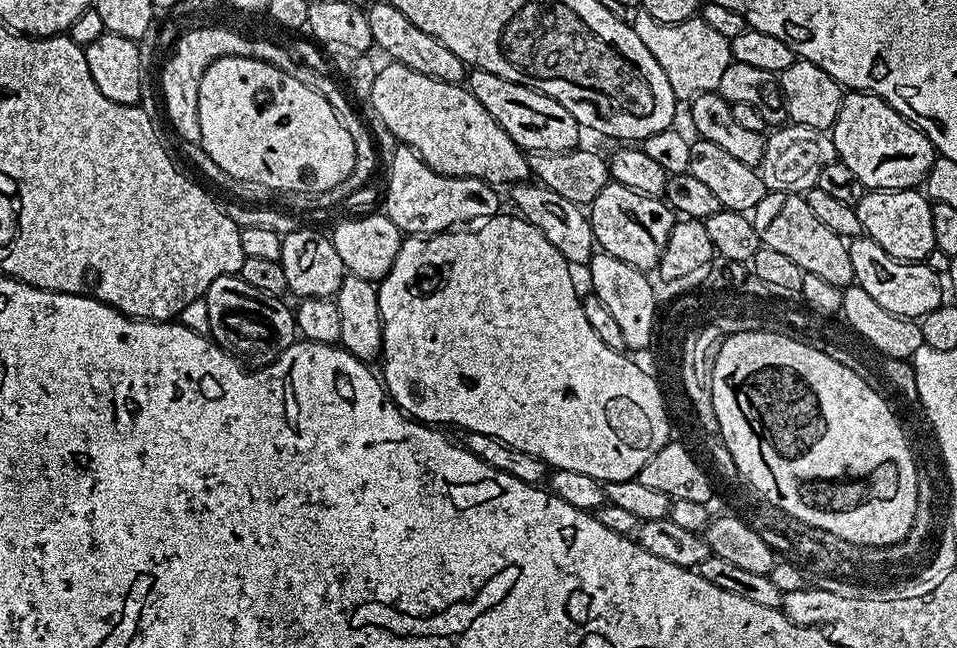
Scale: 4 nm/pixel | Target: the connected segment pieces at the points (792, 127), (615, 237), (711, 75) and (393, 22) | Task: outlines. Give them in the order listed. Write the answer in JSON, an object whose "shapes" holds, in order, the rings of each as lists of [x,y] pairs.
{"shapes":[[[[788,122],[770,132],[764,141],[764,153],[758,165],[760,177],[768,192],[808,192],[816,187],[818,174],[822,174],[825,166],[837,159],[836,147],[827,131]]],[[[609,182],[590,205],[595,243],[614,258],[641,270],[655,269],[664,257],[672,233],[674,212],[663,199],[647,196],[626,186]]],[[[643,10],[635,11],[633,15],[635,16],[630,22],[632,28],[638,34],[638,38],[641,38],[642,42],[645,43],[646,48],[650,50],[650,54],[662,66],[662,70],[665,70],[666,78],[670,81],[671,89],[674,90],[677,101],[690,102],[702,93],[719,89],[722,73],[726,70],[726,66],[732,62],[731,41],[723,38],[718,30],[711,29],[699,16],[692,17],[686,22],[668,24],[658,22],[650,13]]],[[[390,2],[384,4],[367,5],[368,21],[372,43],[388,55],[389,61],[406,66],[418,74],[426,74],[430,78],[438,78],[442,82],[451,84],[464,84],[466,80],[466,65],[464,61],[454,54],[454,50],[446,50],[438,38],[426,34],[426,30],[418,30],[402,10],[398,10]]]]}

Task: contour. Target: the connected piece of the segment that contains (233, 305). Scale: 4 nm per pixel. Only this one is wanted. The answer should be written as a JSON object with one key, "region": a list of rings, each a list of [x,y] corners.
{"region":[[[239,274],[219,276],[210,282],[202,297],[202,305],[208,311],[207,331],[211,339],[229,353],[245,361],[267,365],[298,339],[296,313],[284,302],[279,296],[267,296],[262,290],[254,290]]]}

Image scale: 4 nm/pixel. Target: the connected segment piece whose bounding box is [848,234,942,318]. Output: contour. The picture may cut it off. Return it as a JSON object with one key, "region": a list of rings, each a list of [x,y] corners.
{"region":[[[863,234],[848,244],[848,253],[854,266],[855,283],[866,290],[866,294],[870,294],[870,298],[874,298],[874,302],[878,302],[882,310],[890,310],[890,314],[899,316],[921,318],[941,306],[941,277],[927,262],[895,260],[893,256],[886,254],[886,250],[882,250],[882,246],[878,246],[878,242]]]}

